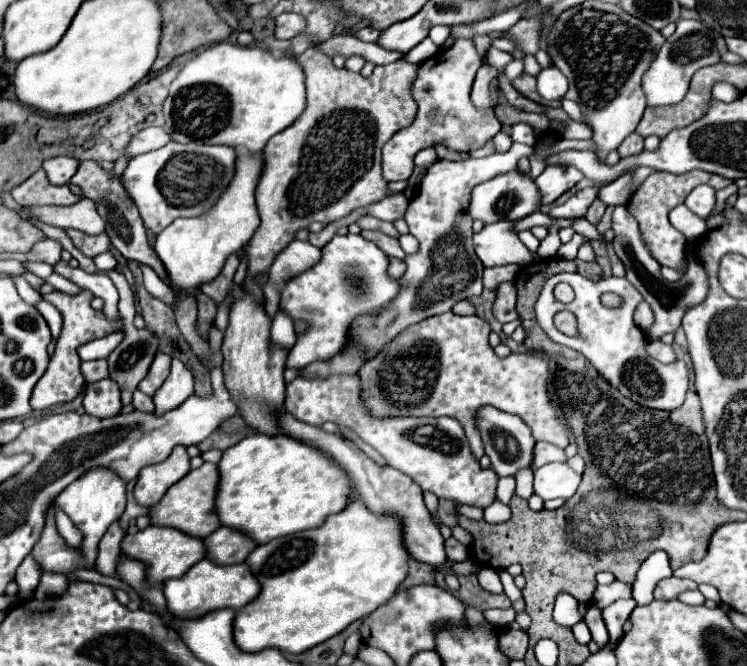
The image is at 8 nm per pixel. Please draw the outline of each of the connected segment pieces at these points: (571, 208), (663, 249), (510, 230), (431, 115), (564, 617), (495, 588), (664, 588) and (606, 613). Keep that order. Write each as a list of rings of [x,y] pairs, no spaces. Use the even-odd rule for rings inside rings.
[[[584,188],[584,190],[578,190],[566,204],[554,206],[554,208],[550,210],[550,218],[558,220],[558,218],[584,216],[586,210],[590,208],[590,204],[594,202],[596,194],[598,194],[598,188]]]
[[[690,170],[686,174],[652,174],[648,176],[642,186],[634,192],[629,200],[628,210],[630,214],[636,218],[638,226],[640,226],[640,234],[642,240],[646,244],[646,248],[650,250],[650,254],[660,262],[662,266],[674,268],[674,270],[684,270],[686,266],[686,236],[682,236],[668,219],[668,212],[682,204],[686,197],[698,184],[710,184],[714,190],[720,190],[724,186],[730,184],[728,178],[718,176],[718,174],[710,174],[710,172],[702,172],[702,170]]]
[[[502,220],[496,224],[486,224],[478,234],[474,234],[474,246],[484,266],[526,266],[540,260],[538,252],[530,252],[520,242],[514,226],[514,220]]]
[[[458,40],[450,48],[440,48],[432,58],[420,64],[418,80],[412,88],[412,96],[418,104],[418,114],[414,122],[394,134],[382,150],[382,176],[388,182],[408,180],[412,174],[412,160],[422,148],[442,142],[456,152],[468,152],[484,146],[486,140],[494,138],[502,130],[494,110],[478,110],[470,104],[472,80],[480,66],[482,60],[472,40]]]
[[[562,592],[556,596],[556,606],[554,606],[554,620],[560,624],[560,626],[568,626],[572,628],[574,624],[578,624],[582,620],[580,612],[578,612],[578,602]]]
[[[482,568],[478,572],[478,580],[480,580],[480,586],[484,590],[492,592],[492,594],[502,594],[504,592],[502,590],[502,582],[500,582],[500,578],[498,578],[498,574],[496,574],[494,568]]]
[[[670,576],[662,582],[658,582],[658,586],[654,590],[654,598],[656,600],[674,600],[674,598],[678,598],[680,592],[686,592],[686,590],[696,590],[696,582]]]
[[[628,598],[628,600],[616,600],[616,602],[612,602],[610,606],[606,606],[602,610],[606,628],[610,632],[610,644],[612,646],[616,646],[620,642],[620,638],[622,638],[622,626],[628,620],[628,616],[632,614],[634,606],[636,606],[636,600]]]

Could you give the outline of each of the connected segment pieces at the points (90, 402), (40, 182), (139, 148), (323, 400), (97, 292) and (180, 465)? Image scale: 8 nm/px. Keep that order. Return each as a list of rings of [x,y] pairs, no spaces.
[[[104,378],[104,380],[88,384],[84,392],[86,414],[98,416],[98,418],[110,418],[118,414],[120,408],[122,408],[120,388],[112,378]]]
[[[40,168],[34,172],[28,180],[24,180],[20,186],[14,188],[14,198],[22,206],[46,206],[46,204],[58,204],[58,206],[70,206],[78,202],[76,194],[70,192],[66,186],[54,186],[48,182],[46,172]]]
[[[146,128],[142,132],[138,132],[138,136],[134,136],[134,140],[130,142],[130,148],[126,148],[126,156],[114,164],[114,174],[120,176],[122,168],[126,168],[126,162],[132,156],[138,156],[138,154],[144,154],[150,150],[158,150],[164,144],[168,144],[170,140],[172,138],[164,132],[164,128]]]
[[[330,376],[324,380],[296,378],[286,386],[288,412],[308,424],[322,426],[324,422],[344,424],[352,428],[364,442],[374,446],[388,466],[408,474],[424,492],[434,492],[438,498],[456,504],[486,508],[496,498],[498,476],[492,468],[480,468],[480,462],[470,452],[462,424],[454,418],[372,418],[362,400],[358,376]]]
[[[64,260],[54,264],[54,272],[66,280],[72,280],[74,284],[78,284],[82,288],[88,288],[94,296],[100,296],[104,300],[104,316],[108,320],[122,320],[122,316],[118,312],[118,290],[108,276],[88,274],[82,268],[72,268]]]
[[[178,446],[162,464],[152,464],[142,468],[134,488],[136,502],[140,506],[152,508],[154,504],[160,502],[166,490],[172,484],[176,484],[180,478],[184,478],[188,472],[190,472],[190,458],[186,454],[186,448]]]

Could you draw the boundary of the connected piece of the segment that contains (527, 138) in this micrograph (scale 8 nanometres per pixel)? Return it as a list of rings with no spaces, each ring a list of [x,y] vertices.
[[[517,123],[512,126],[511,139],[513,142],[526,144],[531,147],[537,141],[533,128],[525,123]]]

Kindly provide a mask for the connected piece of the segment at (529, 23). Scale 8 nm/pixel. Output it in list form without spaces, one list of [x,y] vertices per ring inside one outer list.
[[[530,18],[530,20],[516,22],[506,32],[492,32],[490,38],[510,38],[518,44],[518,48],[524,54],[536,54],[538,44],[540,44],[540,30],[542,30],[542,20],[540,18]]]

